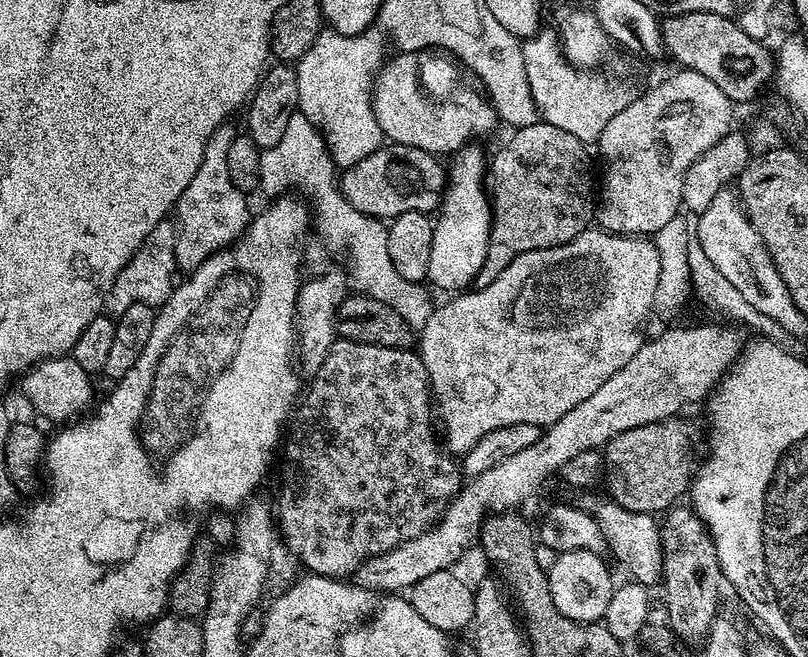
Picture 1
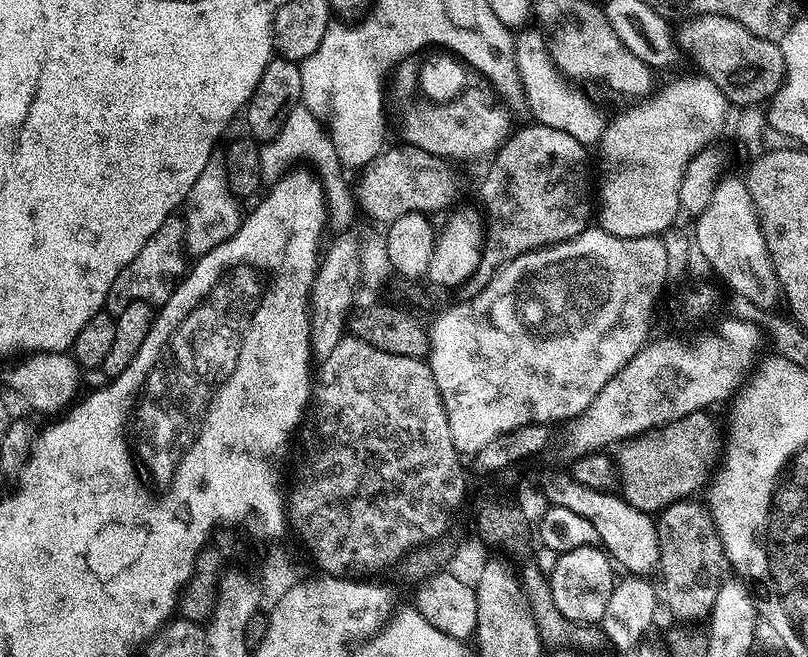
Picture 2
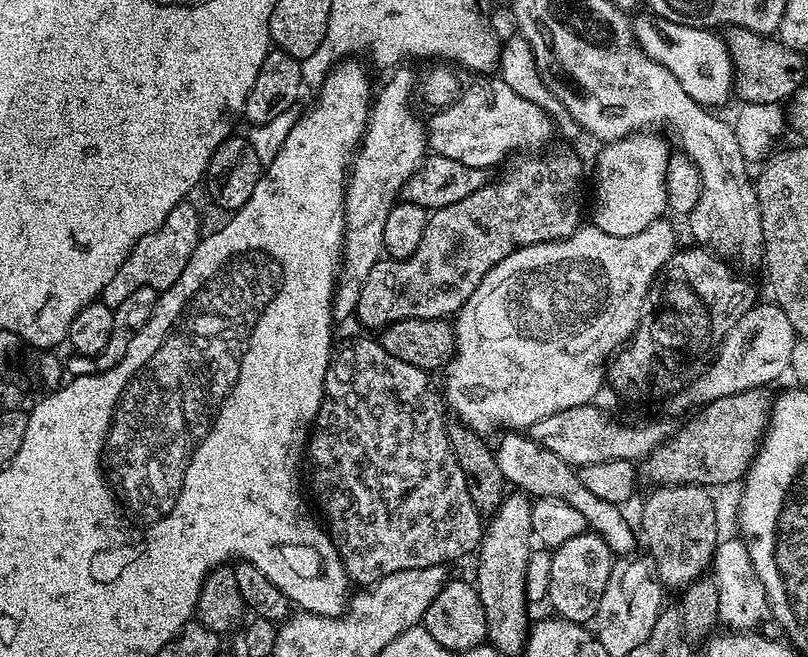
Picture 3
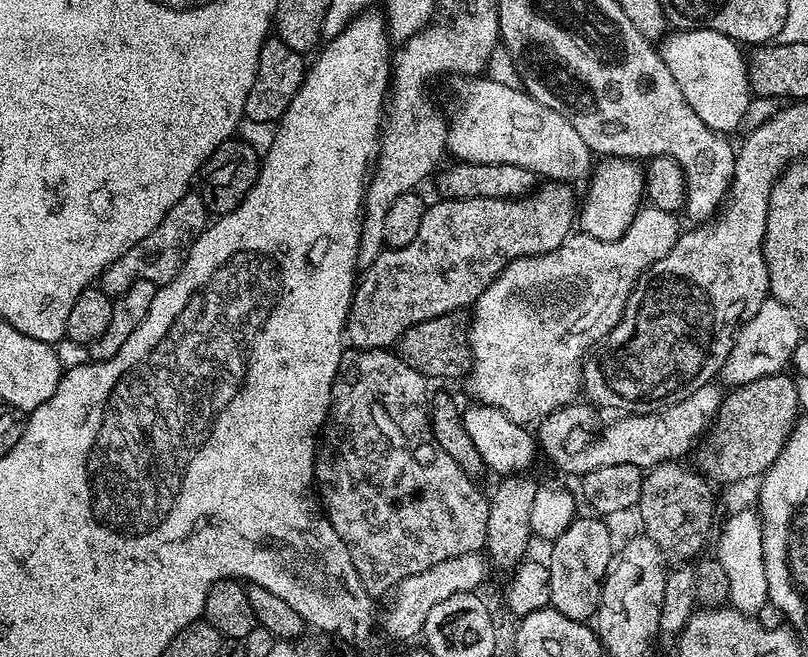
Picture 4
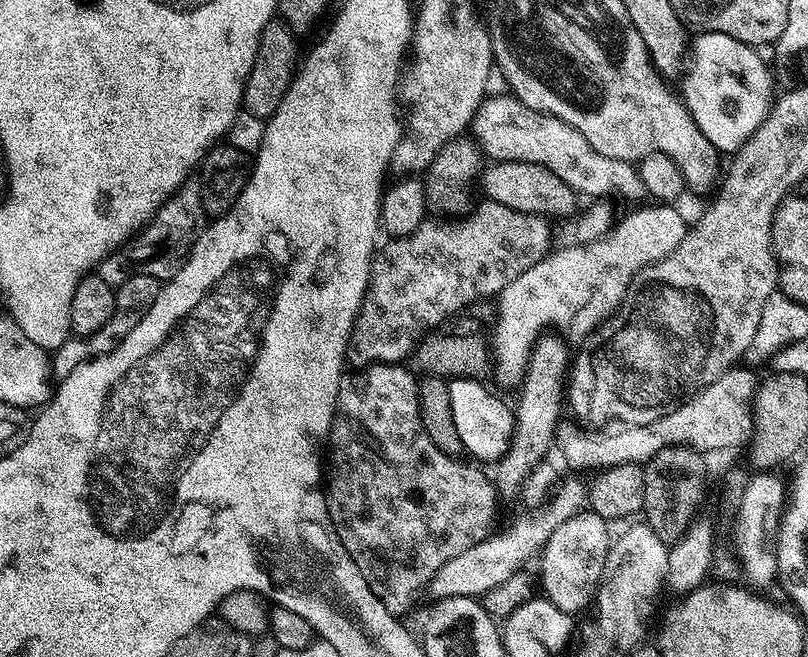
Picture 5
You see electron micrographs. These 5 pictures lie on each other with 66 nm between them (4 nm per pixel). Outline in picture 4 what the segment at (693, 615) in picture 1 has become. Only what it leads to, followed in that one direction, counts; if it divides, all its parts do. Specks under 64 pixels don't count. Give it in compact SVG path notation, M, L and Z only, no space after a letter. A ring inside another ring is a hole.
M665 460L663 464L656 464L643 473L638 505L640 520L644 523L642 532L656 544L665 558L669 561L674 560L672 562L695 561L705 551L705 549L703 550L704 543L707 542L708 531L712 528L713 485L699 471L697 472L691 472L680 460Z

